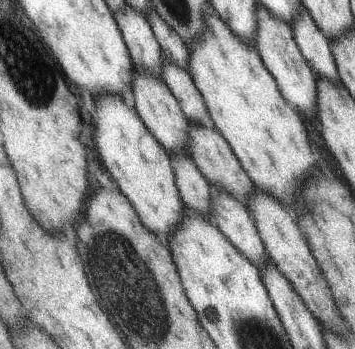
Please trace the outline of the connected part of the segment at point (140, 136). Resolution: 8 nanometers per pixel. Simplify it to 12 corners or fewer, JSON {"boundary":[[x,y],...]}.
{"boundary":[[119,95],[94,99],[101,162],[168,246],[184,204],[168,152]]}

